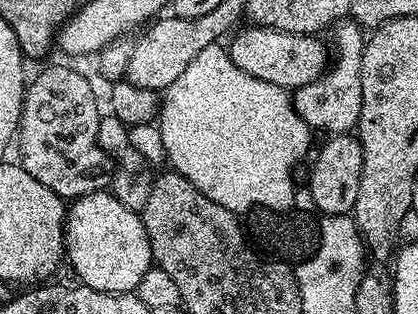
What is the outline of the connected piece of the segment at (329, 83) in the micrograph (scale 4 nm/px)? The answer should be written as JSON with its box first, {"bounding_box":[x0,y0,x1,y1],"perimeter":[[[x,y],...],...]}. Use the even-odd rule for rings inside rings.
{"bounding_box":[292,20,366,135],"perimeter":[[[349,20],[337,23],[333,27],[333,55],[325,74],[321,74],[312,84],[304,84],[293,91],[292,97],[296,112],[310,126],[311,131],[323,130],[323,135],[349,134],[360,120],[360,104],[364,104],[362,87],[362,53],[366,47],[363,27]]]}

